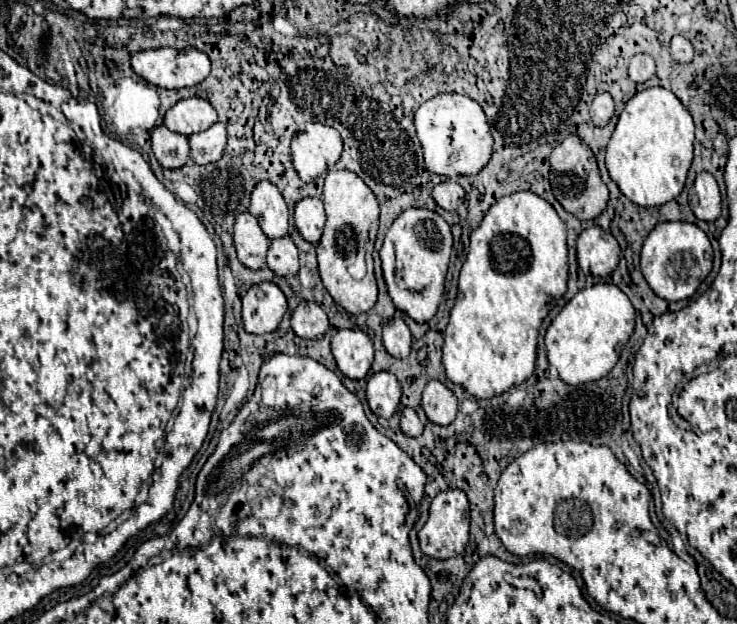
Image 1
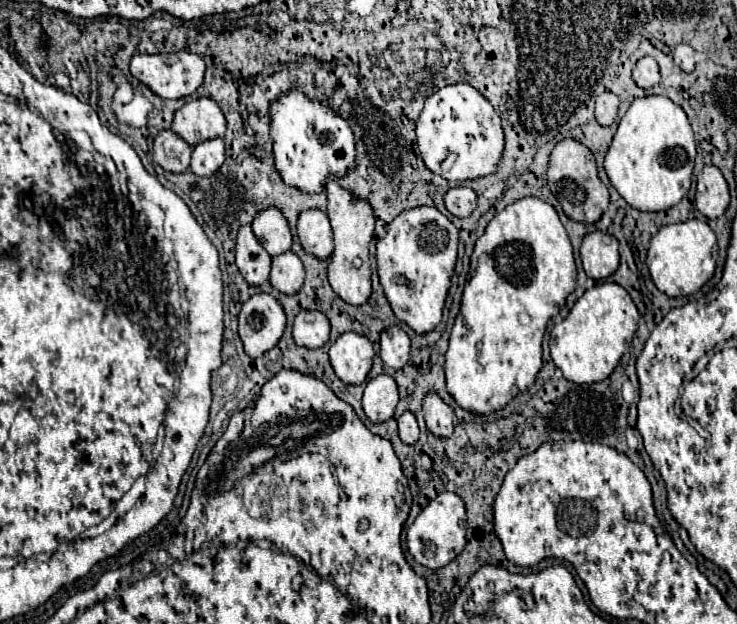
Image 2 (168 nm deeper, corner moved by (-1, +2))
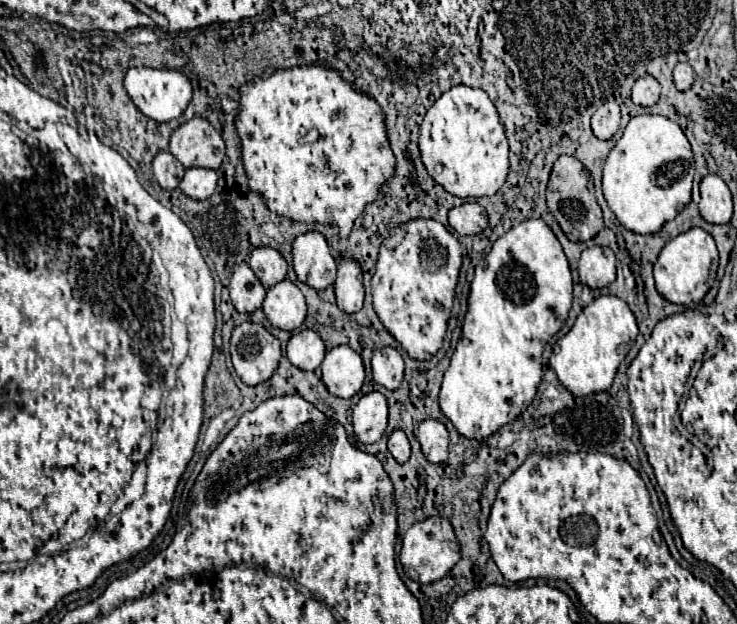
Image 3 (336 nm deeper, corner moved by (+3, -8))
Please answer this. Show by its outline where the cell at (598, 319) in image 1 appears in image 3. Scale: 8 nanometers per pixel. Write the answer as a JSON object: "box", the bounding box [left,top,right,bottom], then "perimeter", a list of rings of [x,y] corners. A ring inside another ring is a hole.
{"box":[550,295,636,397],"perimeter":[[[600,295],[582,309],[572,329],[562,339],[558,339],[558,353],[550,355],[550,367],[558,375],[560,383],[574,395],[584,397],[606,391],[614,381],[618,365],[624,361],[630,347],[634,345],[636,335],[636,319],[628,309],[626,301],[616,295]]]}

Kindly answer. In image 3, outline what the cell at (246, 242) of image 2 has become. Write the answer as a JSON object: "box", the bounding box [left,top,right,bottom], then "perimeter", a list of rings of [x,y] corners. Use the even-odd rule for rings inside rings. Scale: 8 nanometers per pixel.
{"box":[230,263,266,313],"perimeter":[[[240,263],[230,279],[230,297],[240,313],[252,313],[262,307],[266,289],[248,263]]]}

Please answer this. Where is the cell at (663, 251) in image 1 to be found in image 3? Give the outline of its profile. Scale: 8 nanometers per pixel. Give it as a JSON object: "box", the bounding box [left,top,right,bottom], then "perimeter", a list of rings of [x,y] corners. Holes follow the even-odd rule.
{"box":[654,227,718,305],"perimeter":[[[694,227],[670,239],[662,247],[658,261],[654,263],[656,291],[670,303],[680,303],[680,305],[698,303],[716,281],[716,269],[718,269],[718,251],[712,235],[706,233],[704,229]]]}

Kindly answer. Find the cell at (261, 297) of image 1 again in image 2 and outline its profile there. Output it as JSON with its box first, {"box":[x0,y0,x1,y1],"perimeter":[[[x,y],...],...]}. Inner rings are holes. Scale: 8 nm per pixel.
{"box":[238,293,286,359],"perimeter":[[[266,293],[250,297],[238,317],[238,335],[244,343],[246,355],[252,359],[258,359],[274,349],[286,329],[284,309],[272,295]]]}

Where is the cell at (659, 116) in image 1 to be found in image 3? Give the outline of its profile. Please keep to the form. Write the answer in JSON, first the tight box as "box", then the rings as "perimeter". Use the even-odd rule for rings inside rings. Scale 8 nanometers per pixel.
{"box":[602,115,694,233],"perimeter":[[[636,115],[608,153],[602,175],[602,191],[618,221],[634,233],[656,233],[690,203],[694,157],[678,123],[662,115]]]}

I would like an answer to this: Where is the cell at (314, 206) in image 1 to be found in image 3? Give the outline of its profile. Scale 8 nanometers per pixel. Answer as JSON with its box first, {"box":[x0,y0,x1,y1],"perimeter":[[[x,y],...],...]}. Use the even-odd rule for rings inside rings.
{"box":[292,231,336,289],"perimeter":[[[306,231],[292,245],[294,271],[298,279],[314,289],[326,289],[336,279],[336,261],[322,233]]]}

